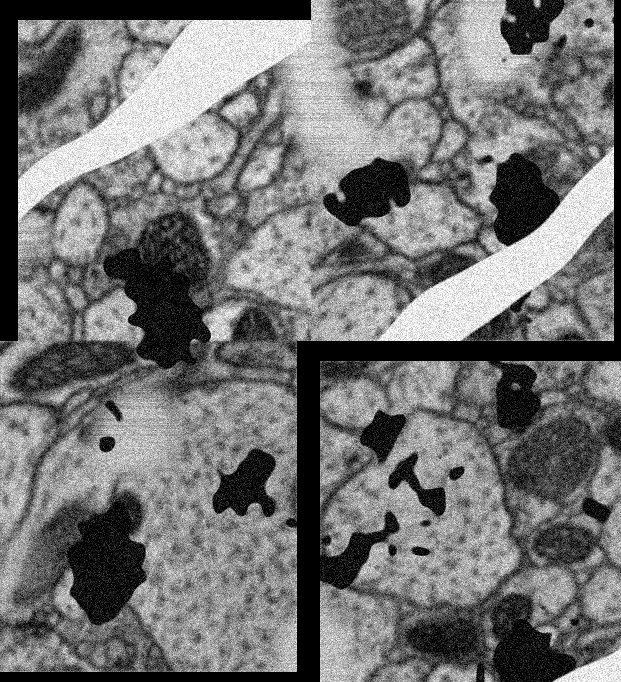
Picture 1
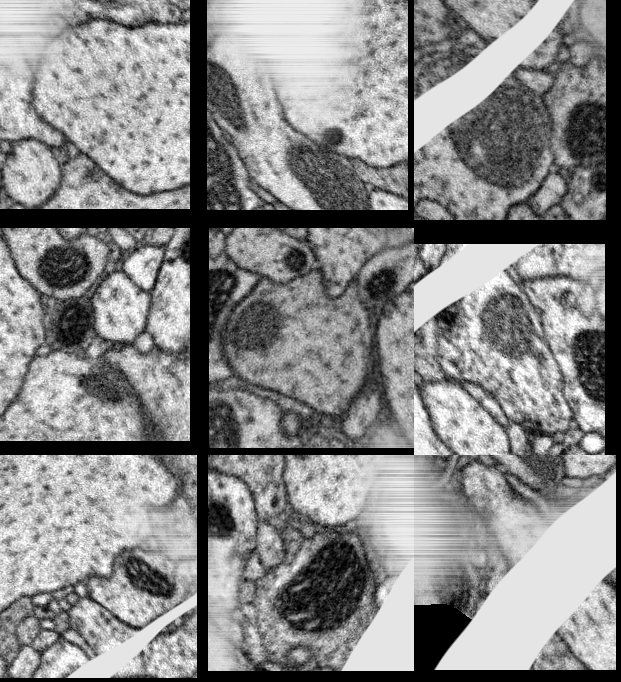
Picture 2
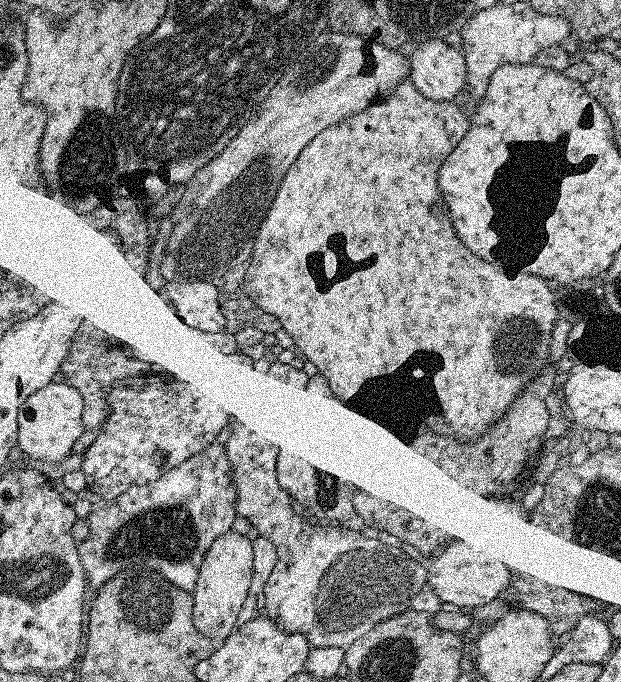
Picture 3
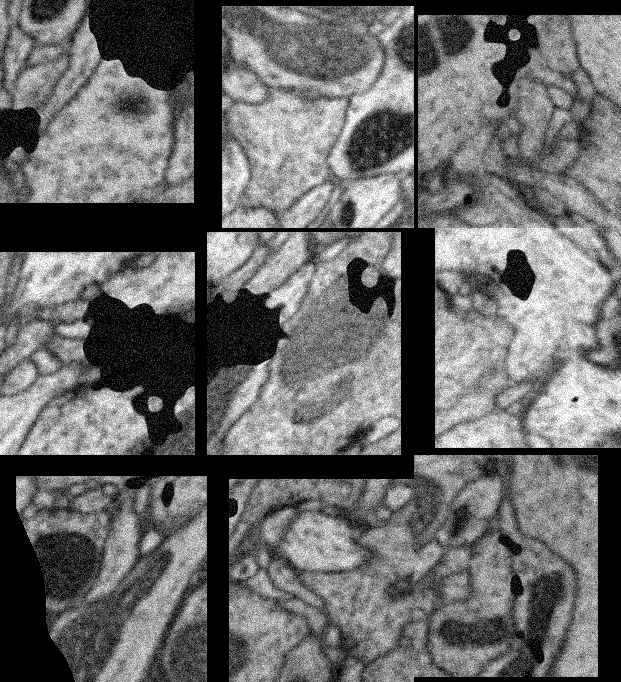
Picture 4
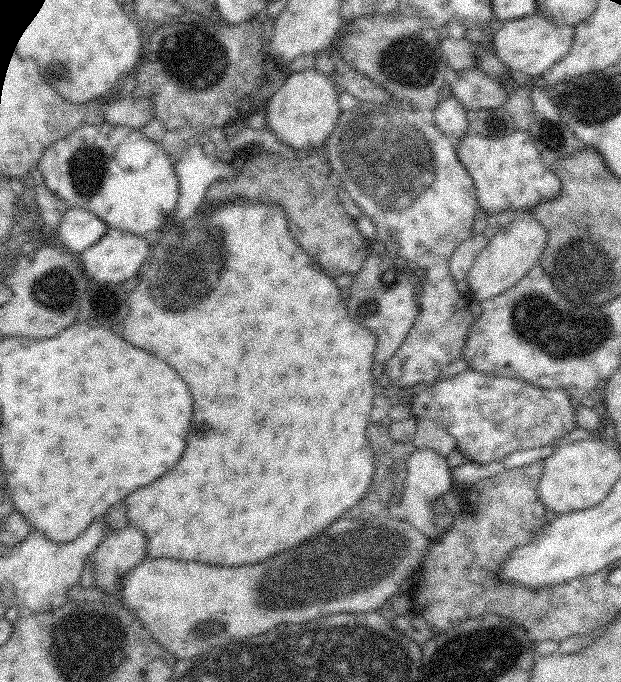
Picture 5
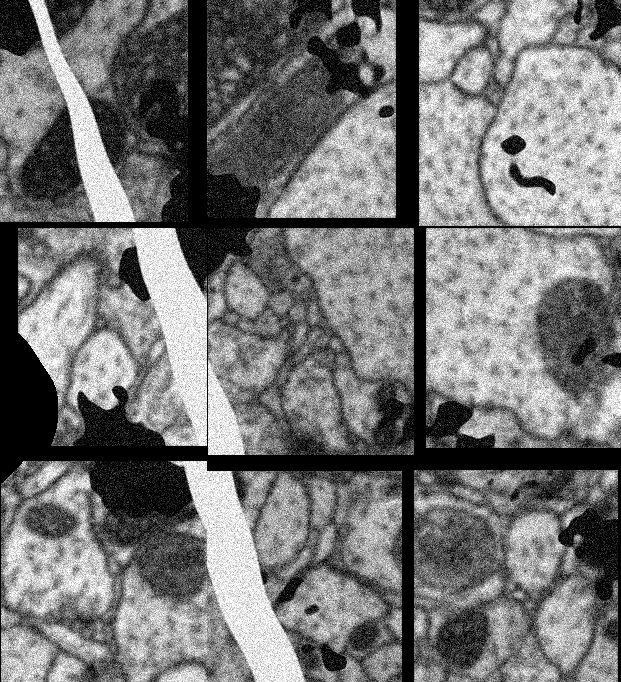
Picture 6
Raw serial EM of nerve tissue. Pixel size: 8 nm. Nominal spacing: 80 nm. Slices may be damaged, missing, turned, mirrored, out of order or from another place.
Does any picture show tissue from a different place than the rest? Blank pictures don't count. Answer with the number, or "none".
4

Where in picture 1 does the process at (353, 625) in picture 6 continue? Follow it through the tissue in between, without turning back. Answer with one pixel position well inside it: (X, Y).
(415, 219)

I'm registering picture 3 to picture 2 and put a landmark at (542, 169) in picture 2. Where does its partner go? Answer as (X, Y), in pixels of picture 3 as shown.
(338, 637)

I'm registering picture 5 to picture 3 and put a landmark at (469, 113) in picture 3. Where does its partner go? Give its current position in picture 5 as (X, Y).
(118, 512)

